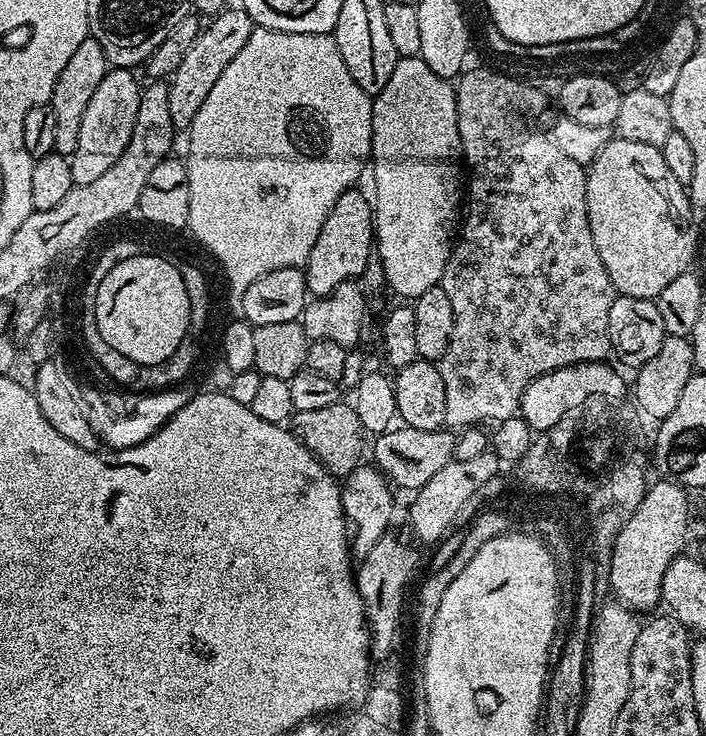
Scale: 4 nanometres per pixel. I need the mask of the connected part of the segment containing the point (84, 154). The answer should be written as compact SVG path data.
M109 67L108 72L94 90L90 102L86 106L86 114L82 114L82 127L78 129L78 146L70 158L72 165L72 183L89 184L95 182L126 150L126 142L130 142L130 134L134 134L134 118L138 118L138 102L142 84L136 81L135 71L126 68Z

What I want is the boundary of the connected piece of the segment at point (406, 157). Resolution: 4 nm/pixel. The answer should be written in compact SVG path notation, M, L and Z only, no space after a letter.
M419 56L397 59L390 82L372 101L370 176L371 172L376 187L374 252L384 271L384 280L400 296L415 298L426 294L426 290L439 285L458 232L458 217L462 212L462 153L455 87L434 74Z

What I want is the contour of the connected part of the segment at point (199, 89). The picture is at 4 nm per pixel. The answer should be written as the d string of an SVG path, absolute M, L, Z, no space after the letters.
M240 6L225 7L223 12L211 17L207 23L201 27L190 50L186 50L182 62L178 62L178 70L174 70L167 81L172 127L176 130L192 127L202 102L206 102L206 94L210 94L214 82L218 82L218 74L222 74L222 70L230 66L230 58L234 58L234 54L246 46L246 38L250 38L254 27L250 14Z

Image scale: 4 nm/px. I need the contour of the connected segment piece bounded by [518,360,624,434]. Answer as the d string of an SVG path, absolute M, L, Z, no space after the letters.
M591 360L585 364L571 364L553 372L543 372L530 382L530 386L526 386L518 414L532 427L533 433L539 434L550 430L556 422L566 418L570 410L590 400L603 398L609 402L619 401L619 396L624 392L624 380L610 365L608 362Z

